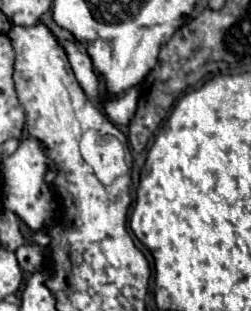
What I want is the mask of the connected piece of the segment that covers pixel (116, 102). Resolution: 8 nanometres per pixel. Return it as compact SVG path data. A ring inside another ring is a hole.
M139 87L131 88L127 90L127 94L105 100L105 110L115 124L129 124L136 112L139 98Z

